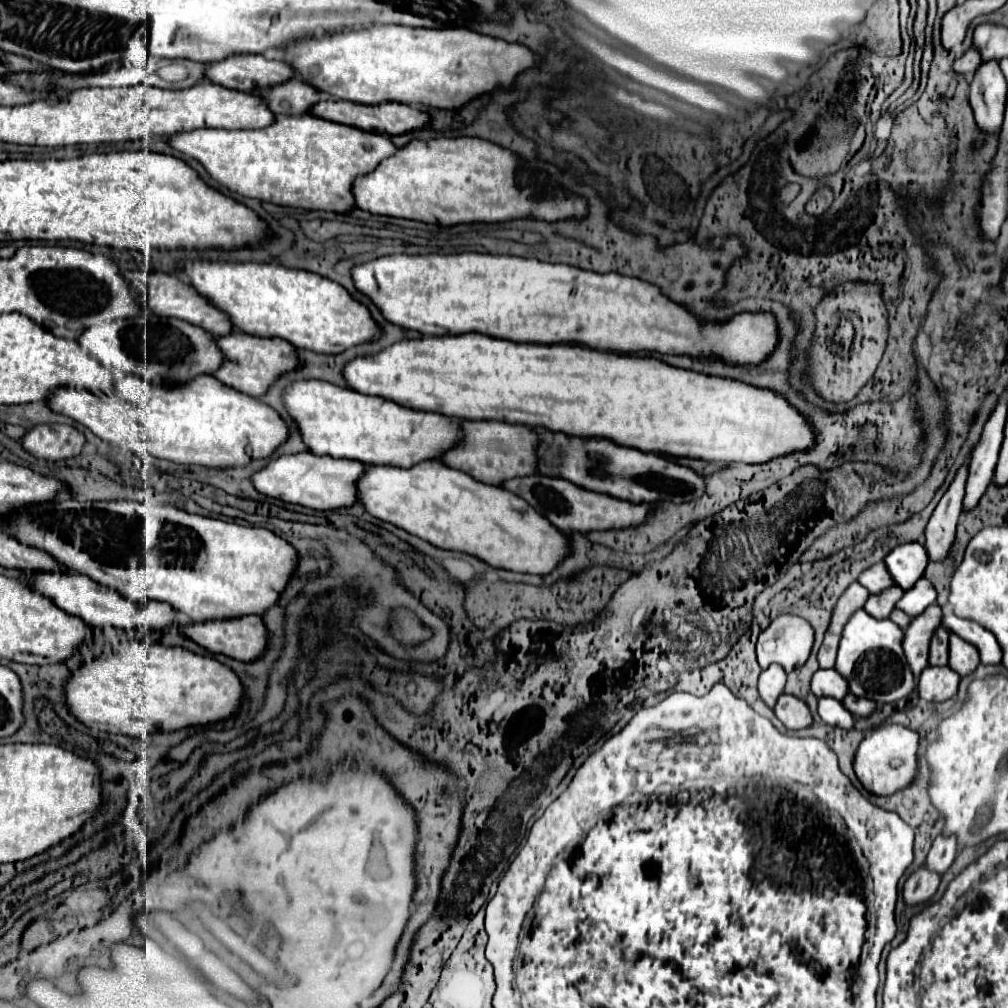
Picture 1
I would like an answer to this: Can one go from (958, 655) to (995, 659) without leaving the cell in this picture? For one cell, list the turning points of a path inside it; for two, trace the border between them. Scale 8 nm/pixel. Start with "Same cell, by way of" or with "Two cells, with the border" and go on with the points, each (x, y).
Two cells, with the border (950, 634), (955, 633), (955, 635), (962, 637), (971, 645), (975, 645), (979, 650), (980, 663)

